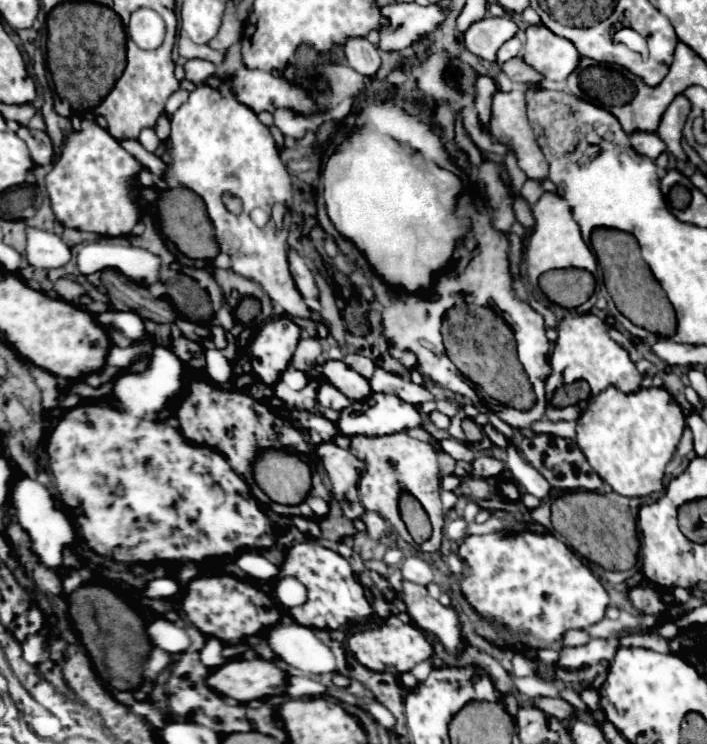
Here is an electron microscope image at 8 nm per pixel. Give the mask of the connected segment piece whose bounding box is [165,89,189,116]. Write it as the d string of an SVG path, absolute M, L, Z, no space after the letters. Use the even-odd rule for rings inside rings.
M179 89L173 93L167 100L165 112L171 116L183 103L188 100L189 93L183 89Z

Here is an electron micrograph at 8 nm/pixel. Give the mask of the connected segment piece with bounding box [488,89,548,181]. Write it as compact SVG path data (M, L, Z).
M496 91L496 95L492 97L492 115L490 115L490 125L488 125L490 133L500 139L504 145L508 145L518 159L520 169L528 175L528 179L536 179L542 181L548 177L548 163L544 161L544 155L540 151L540 147L536 145L532 127L526 119L526 101L524 101L524 91L510 91L510 93L502 93Z

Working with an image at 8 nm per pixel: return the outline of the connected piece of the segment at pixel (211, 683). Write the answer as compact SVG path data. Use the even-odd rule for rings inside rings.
M260 657L250 661L228 661L208 675L206 685L224 697L248 703L252 699L284 695L286 673L272 661Z

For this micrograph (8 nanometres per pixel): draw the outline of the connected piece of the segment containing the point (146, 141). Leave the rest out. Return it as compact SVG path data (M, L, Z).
M144 129L144 131L140 131L138 141L140 141L140 143L144 145L144 149L150 151L150 153L154 153L154 151L160 147L160 139L156 137L154 129Z

